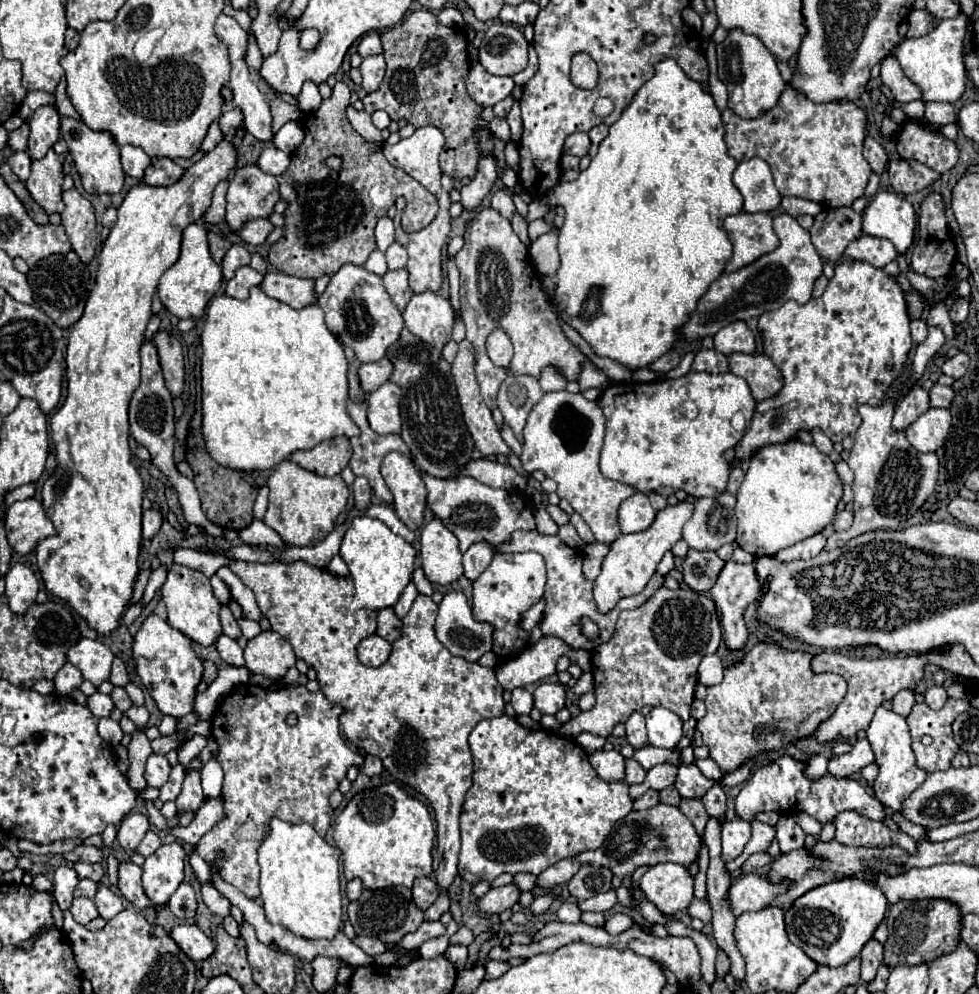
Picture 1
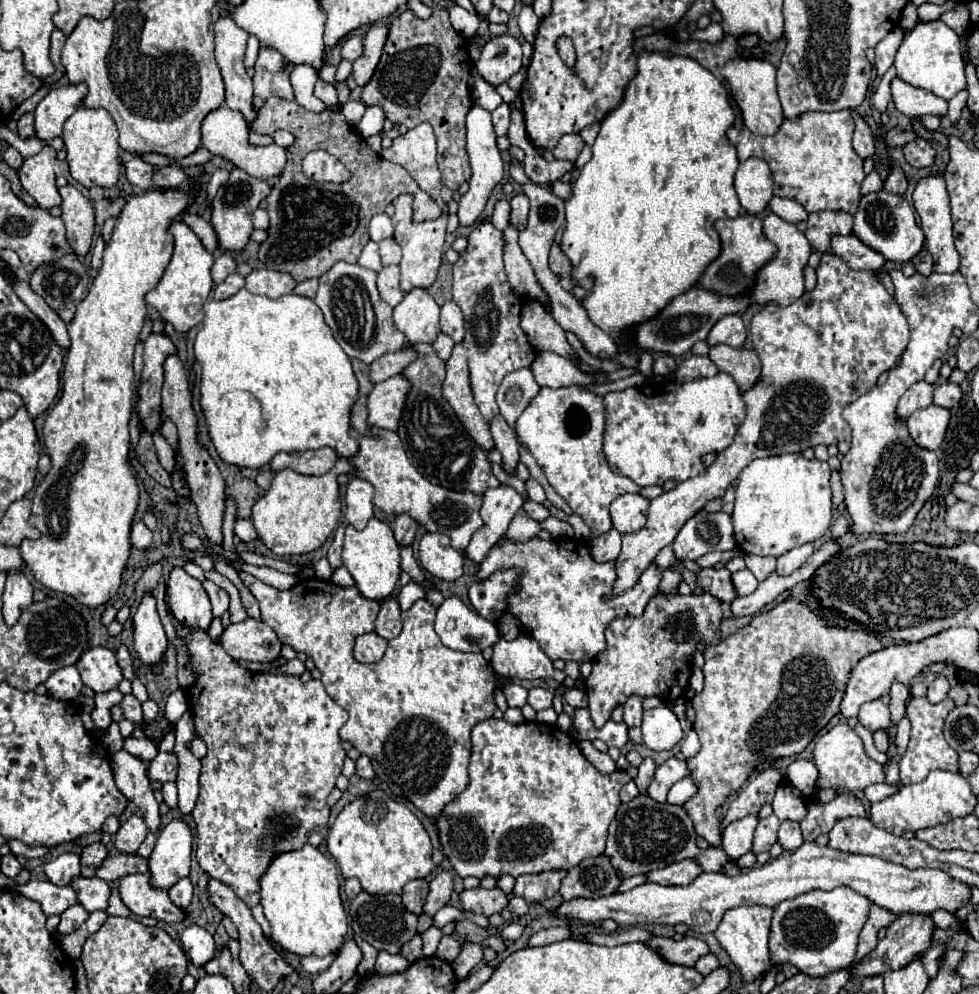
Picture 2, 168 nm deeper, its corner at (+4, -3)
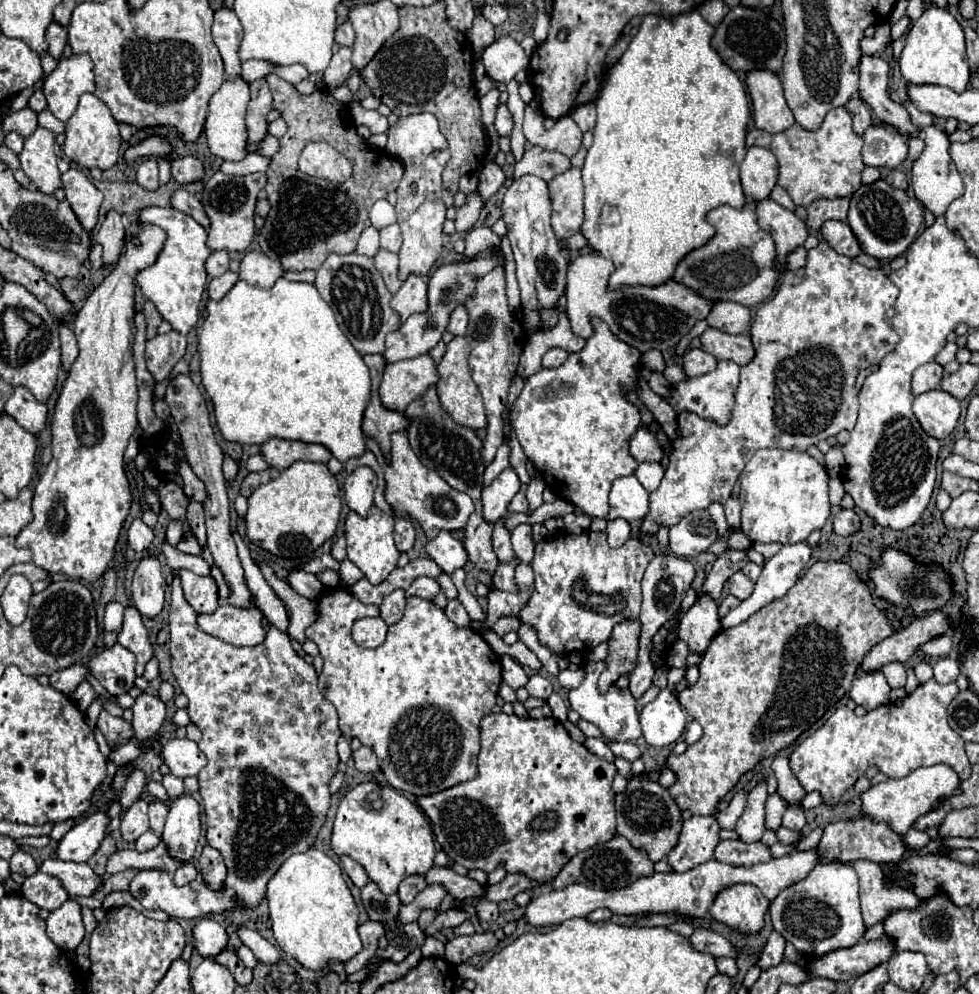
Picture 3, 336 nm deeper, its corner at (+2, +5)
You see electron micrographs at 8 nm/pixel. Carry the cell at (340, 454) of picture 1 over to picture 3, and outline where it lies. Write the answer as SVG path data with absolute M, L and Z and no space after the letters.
M271 438L261 446L263 458L273 468L287 468L297 460L303 462L329 462L331 452L321 444L307 444L307 442L291 442L291 440L279 440Z

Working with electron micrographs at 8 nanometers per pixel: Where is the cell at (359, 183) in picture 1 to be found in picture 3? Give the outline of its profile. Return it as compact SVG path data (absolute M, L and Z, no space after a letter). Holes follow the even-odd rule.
M277 74L265 76L273 92L273 108L287 122L289 130L281 138L279 152L271 158L267 170L267 194L271 210L265 218L265 226L259 232L261 250L281 260L285 270L317 270L329 254L351 254L355 252L361 232L369 226L369 206L389 192L397 190L403 178L403 166L391 158L391 164L379 164L381 152L373 152L365 138L361 138L351 120L351 112L345 104L333 100L327 92L317 90L311 96L299 94L289 82ZM313 140L327 140L331 146L347 148L347 158L353 162L353 176L343 184L333 184L307 176L299 170L297 160L305 144Z

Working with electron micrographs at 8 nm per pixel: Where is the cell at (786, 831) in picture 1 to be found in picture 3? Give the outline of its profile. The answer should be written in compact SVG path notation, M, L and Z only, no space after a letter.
M789 808L785 810L783 814L783 826L789 828L789 830L795 830L795 832L801 832L803 826L805 826L805 814L801 808Z

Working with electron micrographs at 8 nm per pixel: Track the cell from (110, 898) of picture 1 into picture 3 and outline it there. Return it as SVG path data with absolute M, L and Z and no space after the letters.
M45 860L39 868L45 874L57 876L69 896L95 896L95 890L101 886L103 878L93 872L87 864L75 864L75 862L63 862L63 860Z

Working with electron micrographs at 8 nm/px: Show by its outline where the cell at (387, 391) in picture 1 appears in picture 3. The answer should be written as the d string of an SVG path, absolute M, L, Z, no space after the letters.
M427 354L387 364L379 386L381 404L387 410L403 412L437 380L437 366L433 358Z

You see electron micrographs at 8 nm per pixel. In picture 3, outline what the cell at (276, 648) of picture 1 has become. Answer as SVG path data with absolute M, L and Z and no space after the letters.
M221 604L213 614L199 614L197 622L203 632L207 632L227 644L233 644L233 646L257 646L265 640L265 634L267 634L267 628L263 626L263 614L255 606L237 608L237 606Z

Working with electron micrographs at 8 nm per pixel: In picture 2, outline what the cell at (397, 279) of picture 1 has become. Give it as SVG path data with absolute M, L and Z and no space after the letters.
M383 266L383 270L377 274L377 286L381 298L389 306L397 306L403 300L403 292L399 288L399 266Z

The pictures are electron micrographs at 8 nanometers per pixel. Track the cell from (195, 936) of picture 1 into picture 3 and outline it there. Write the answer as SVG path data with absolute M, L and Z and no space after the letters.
M199 918L193 926L193 940L195 950L203 958L213 958L227 946L227 932L219 922L211 918Z

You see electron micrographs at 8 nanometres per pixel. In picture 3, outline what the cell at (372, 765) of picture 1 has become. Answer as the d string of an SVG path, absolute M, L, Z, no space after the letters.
M361 746L359 750L355 750L353 762L355 762L355 768L359 772L375 772L379 768L377 756L373 754L373 750L369 750L369 746Z

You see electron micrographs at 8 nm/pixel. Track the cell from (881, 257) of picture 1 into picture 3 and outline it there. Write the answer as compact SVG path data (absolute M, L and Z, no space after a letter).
M827 220L821 228L821 236L825 242L829 242L829 246L849 258L855 258L859 254L863 254L859 240L855 238L853 230L849 228L847 222L839 222L839 220Z

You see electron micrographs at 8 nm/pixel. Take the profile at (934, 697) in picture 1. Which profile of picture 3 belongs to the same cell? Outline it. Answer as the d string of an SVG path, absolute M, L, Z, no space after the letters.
M941 658L935 666L933 666L933 678L941 684L949 684L955 682L955 678L959 676L959 662L953 658Z

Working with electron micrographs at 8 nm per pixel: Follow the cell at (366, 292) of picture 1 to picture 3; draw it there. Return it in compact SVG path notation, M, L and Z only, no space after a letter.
M357 252L345 256L331 254L317 270L315 288L319 290L321 298L331 306L339 328L359 354L383 352L385 336L397 328L397 322L395 322L395 312L389 306L391 292L385 288L383 278L373 266L371 258L361 256Z

